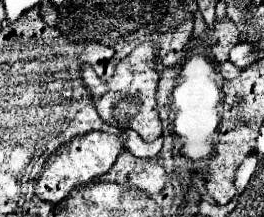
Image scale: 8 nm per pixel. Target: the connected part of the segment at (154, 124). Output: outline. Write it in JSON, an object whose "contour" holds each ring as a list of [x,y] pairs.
{"contour":[[[141,43],[127,59],[123,59],[117,65],[115,77],[109,83],[99,79],[89,65],[81,67],[81,77],[93,95],[93,103],[95,103],[101,119],[119,129],[133,129],[145,141],[155,141],[157,137],[161,137],[161,121],[159,121],[157,101],[155,101],[159,73],[153,67],[149,67],[149,61],[155,59],[153,47],[155,47],[155,43]]]}

